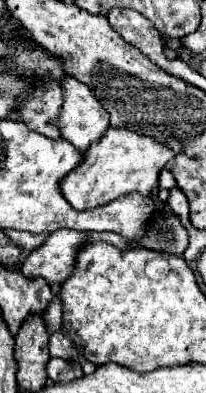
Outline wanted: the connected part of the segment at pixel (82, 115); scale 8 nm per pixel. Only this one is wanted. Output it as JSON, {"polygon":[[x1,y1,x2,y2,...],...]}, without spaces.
{"polygon":[[73,76,63,78,63,108,59,128,65,140,85,154,109,130,109,114,91,90]]}

